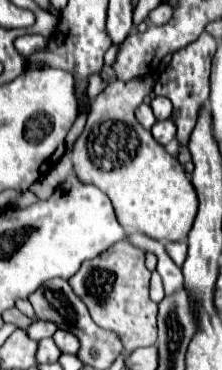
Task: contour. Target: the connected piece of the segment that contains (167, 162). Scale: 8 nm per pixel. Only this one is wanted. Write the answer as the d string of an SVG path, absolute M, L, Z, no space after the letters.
M151 75L137 77L133 81L119 81L119 79L111 81L107 89L95 101L91 101L91 111L85 129L73 147L73 155L71 155L73 169L81 183L99 187L111 199L117 221L125 229L141 231L143 235L157 239L161 243L169 243L169 241L185 243L193 217L197 215L197 195L193 193L193 185L189 185L183 165L173 155L169 155L163 145L157 145L157 141L153 141L153 135L147 129L143 129L133 117L135 107L141 105L143 99L151 93L153 93Z

